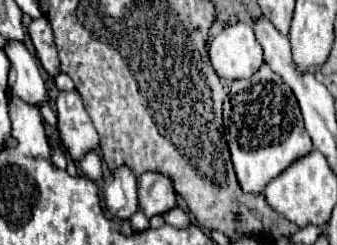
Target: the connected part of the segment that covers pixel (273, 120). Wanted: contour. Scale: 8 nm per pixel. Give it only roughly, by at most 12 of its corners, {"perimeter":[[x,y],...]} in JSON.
{"perimeter":[[268,65],[232,83],[224,137],[240,187],[262,193],[314,149]]}

